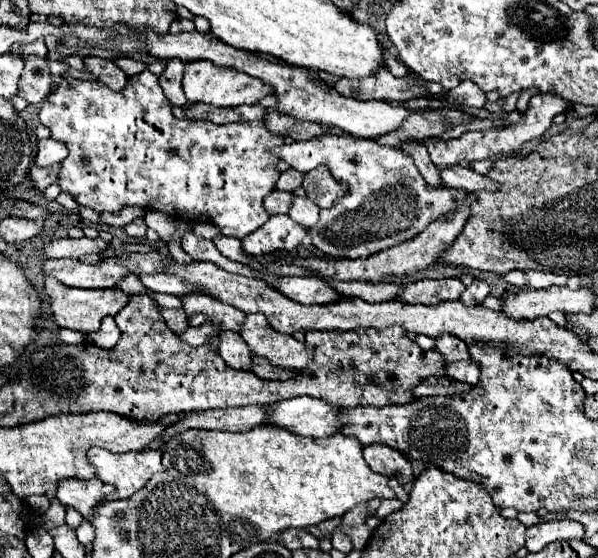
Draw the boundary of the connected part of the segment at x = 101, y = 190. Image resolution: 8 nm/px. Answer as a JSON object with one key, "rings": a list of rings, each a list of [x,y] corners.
{"rings":[[[149,70],[131,76],[121,92],[103,86],[103,82],[65,78],[43,100],[39,122],[51,130],[51,138],[69,148],[69,156],[61,162],[59,186],[63,192],[71,194],[79,206],[97,212],[119,212],[127,204],[159,210],[169,216],[187,216],[191,222],[211,222],[221,234],[239,240],[269,220],[263,198],[275,190],[279,178],[279,158],[269,150],[281,146],[283,136],[269,132],[263,122],[233,122],[219,126],[207,120],[177,120],[157,76]]]}

